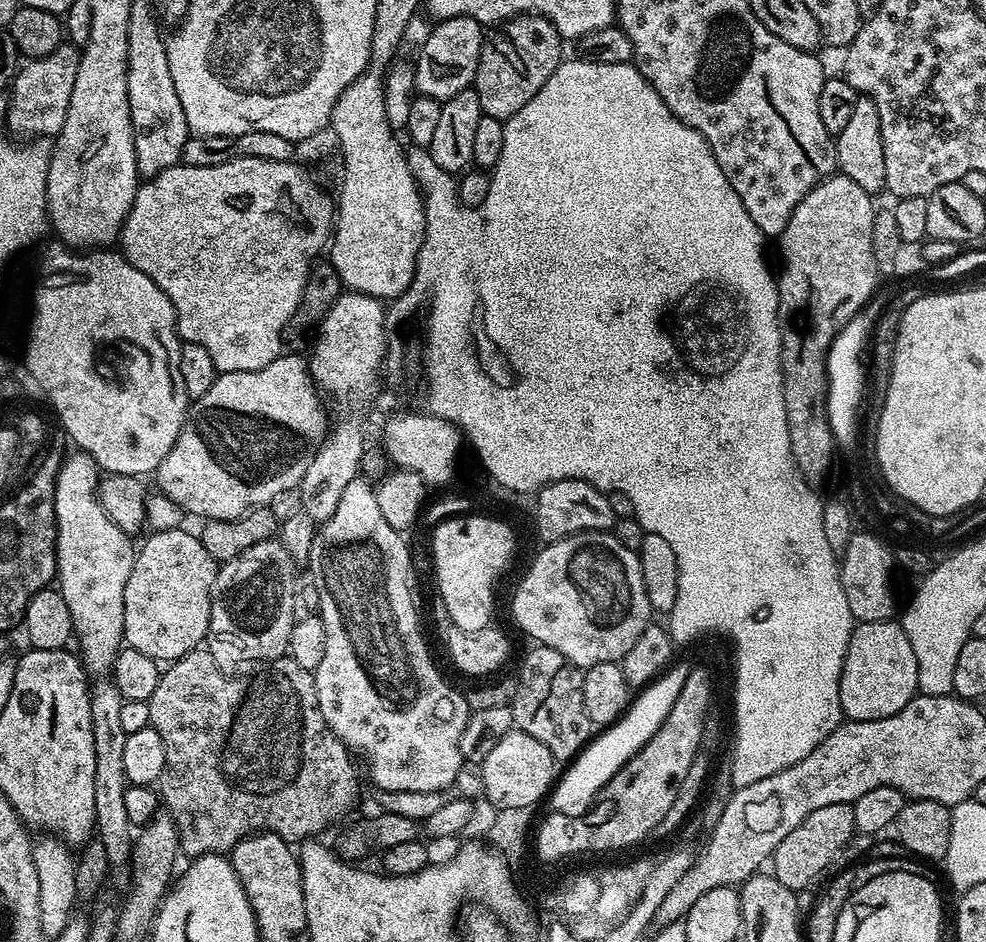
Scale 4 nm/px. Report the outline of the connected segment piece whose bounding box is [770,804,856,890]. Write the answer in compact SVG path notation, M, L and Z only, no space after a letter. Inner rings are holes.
M851 804L823 806L820 810L814 810L800 826L794 826L794 830L790 830L790 834L786 834L782 842L778 842L770 861L770 872L776 876L778 882L790 889L809 887L815 876L824 876L830 858L834 858L834 854L838 854L838 850L846 846L846 842L855 832Z

